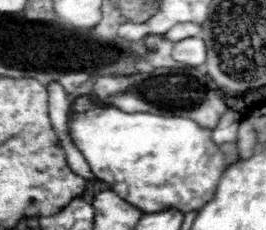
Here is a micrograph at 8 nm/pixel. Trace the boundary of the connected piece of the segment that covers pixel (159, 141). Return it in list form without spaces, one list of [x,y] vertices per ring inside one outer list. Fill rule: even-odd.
[[[80,96],[72,102],[68,120],[70,136],[78,150],[84,154],[94,176],[110,186],[122,200],[138,208],[140,212],[162,212],[176,208],[182,214],[200,210],[216,194],[218,180],[226,170],[226,158],[218,144],[212,140],[212,130],[200,128],[188,118],[170,118],[158,114],[128,114],[118,108],[100,108],[90,96]]]

